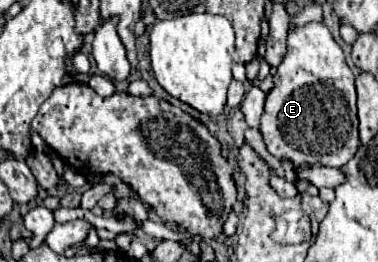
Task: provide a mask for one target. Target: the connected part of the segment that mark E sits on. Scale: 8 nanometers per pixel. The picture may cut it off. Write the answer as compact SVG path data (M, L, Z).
M309 22L305 26L291 26L287 38L287 54L277 66L273 76L275 86L267 94L265 112L261 116L261 134L267 144L267 150L279 160L291 160L297 166L301 164L323 164L331 168L341 168L351 160L355 148L359 146L357 132L357 108L355 108L355 84L353 72L345 62L341 46L333 40L329 28L323 22Z

